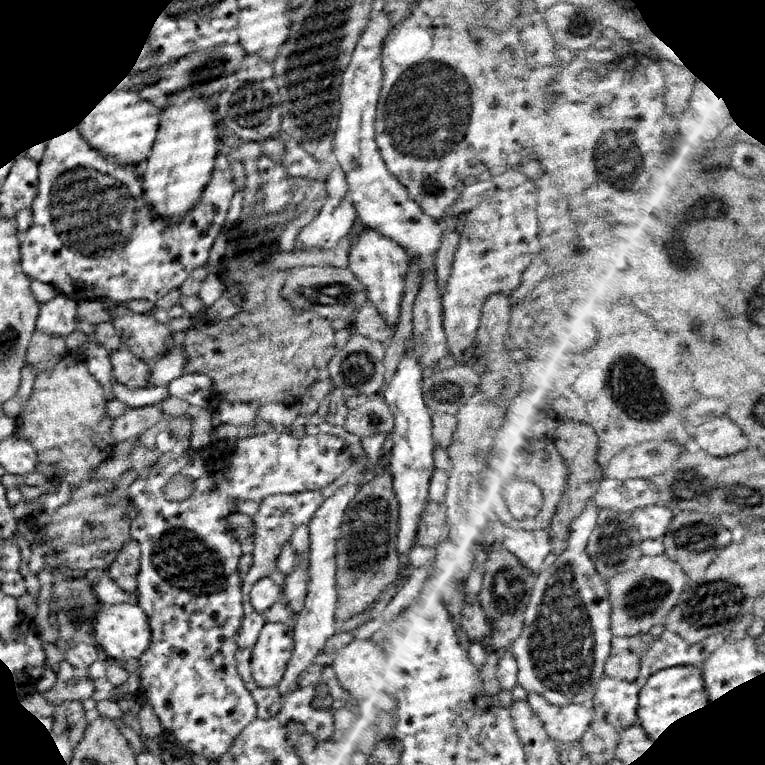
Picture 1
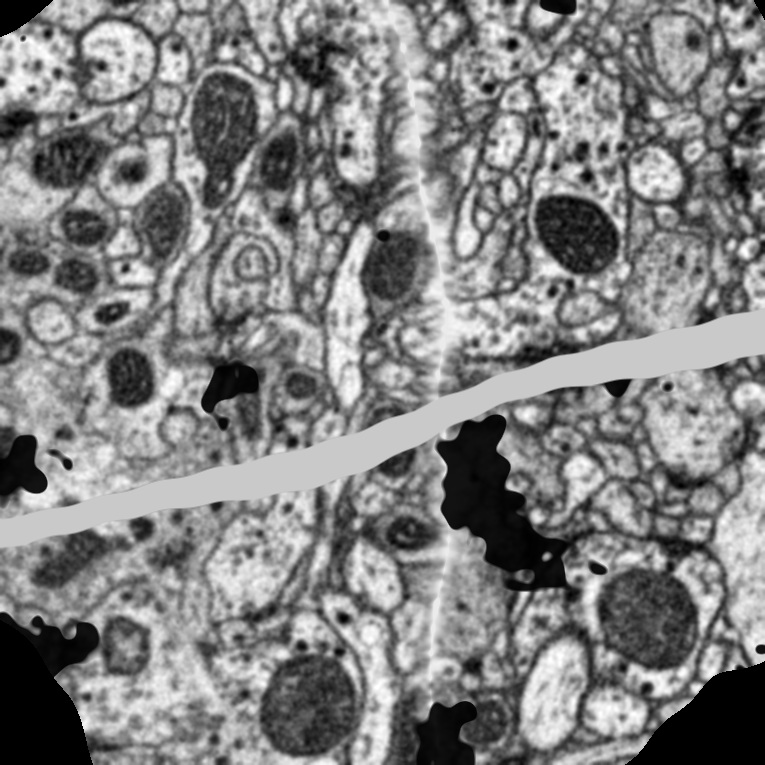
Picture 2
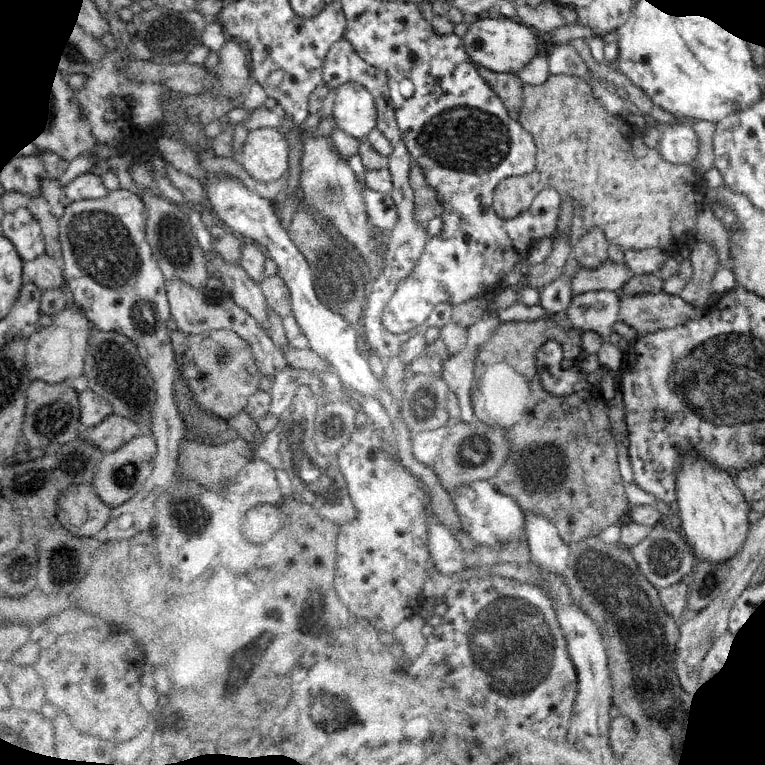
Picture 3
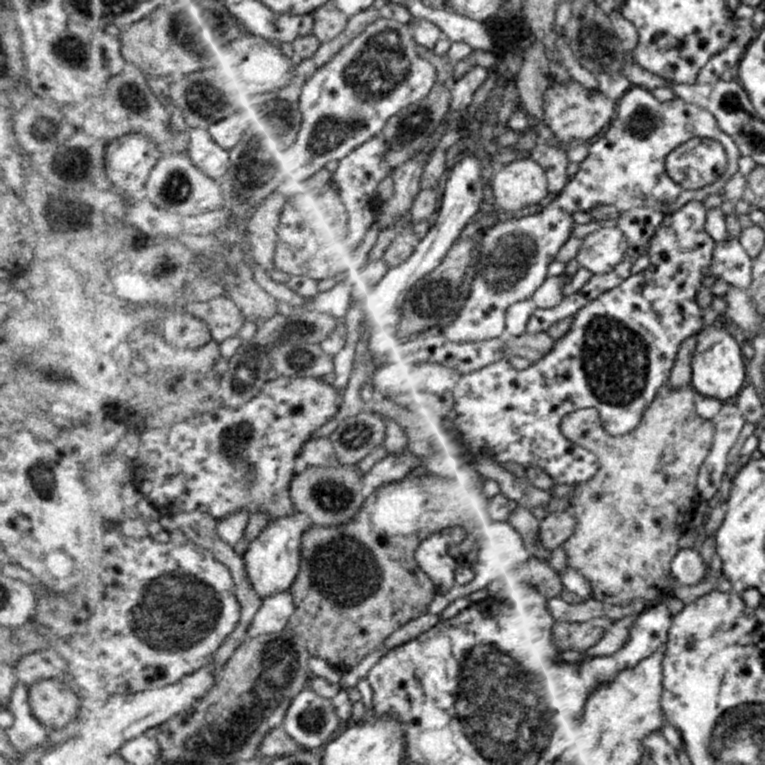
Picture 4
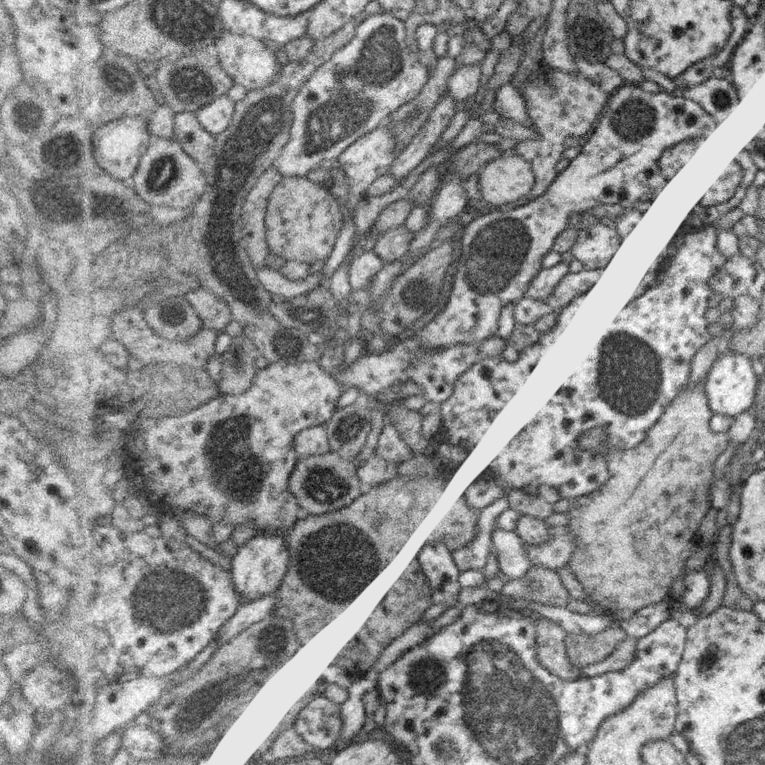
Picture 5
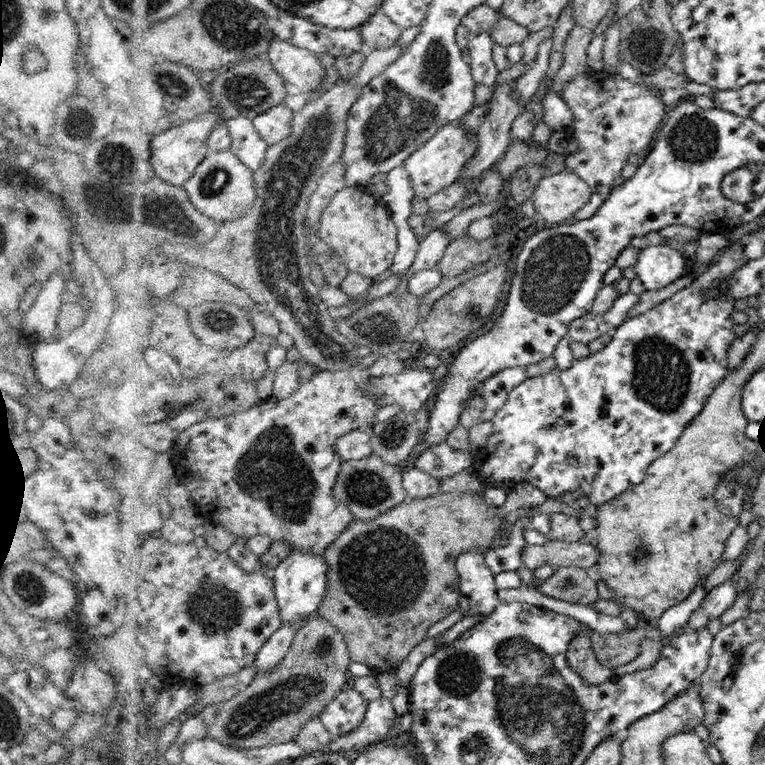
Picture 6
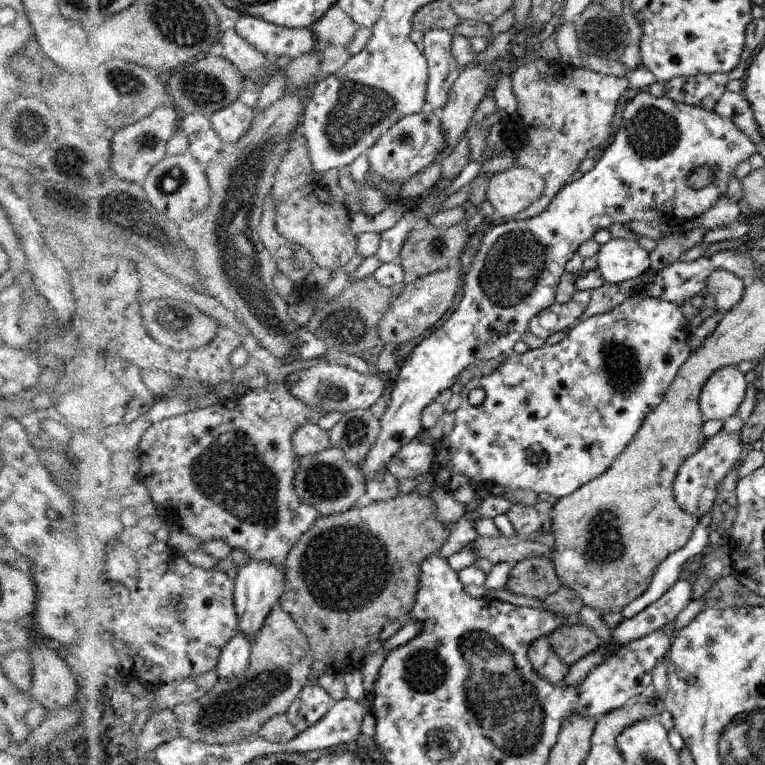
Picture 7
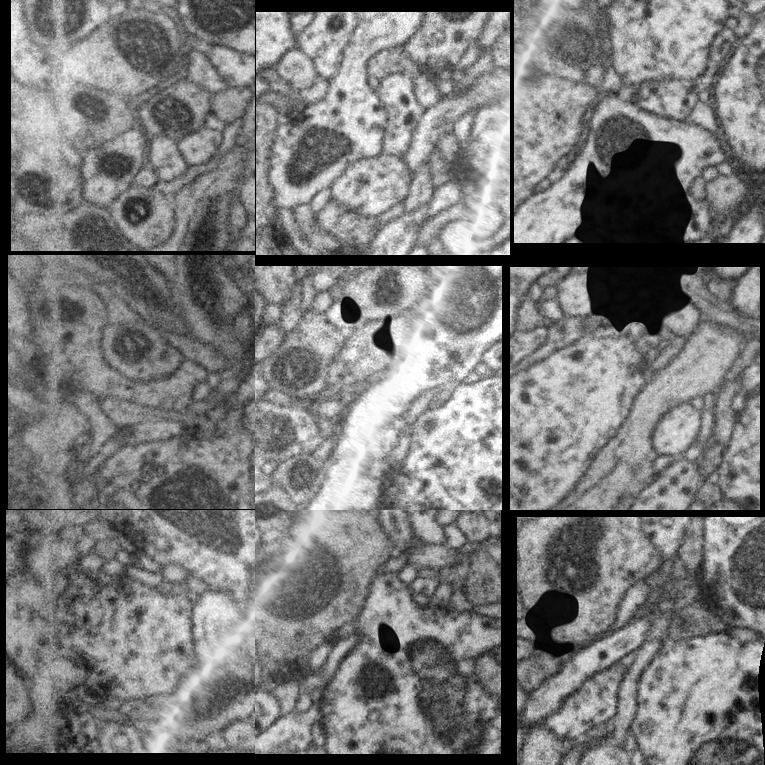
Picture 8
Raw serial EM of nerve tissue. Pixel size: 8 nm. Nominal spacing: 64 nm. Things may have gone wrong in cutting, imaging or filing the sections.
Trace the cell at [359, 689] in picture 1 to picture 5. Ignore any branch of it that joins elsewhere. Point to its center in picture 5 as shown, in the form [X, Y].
[501, 182]

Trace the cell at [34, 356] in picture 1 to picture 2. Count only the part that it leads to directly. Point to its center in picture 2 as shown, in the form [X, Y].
[706, 499]

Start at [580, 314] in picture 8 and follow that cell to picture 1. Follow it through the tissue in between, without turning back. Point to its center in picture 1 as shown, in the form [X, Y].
[270, 654]

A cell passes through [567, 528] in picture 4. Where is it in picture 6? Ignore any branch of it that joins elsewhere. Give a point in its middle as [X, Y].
[556, 553]

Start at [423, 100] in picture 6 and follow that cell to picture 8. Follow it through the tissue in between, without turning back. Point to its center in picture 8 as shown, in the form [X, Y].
[312, 150]

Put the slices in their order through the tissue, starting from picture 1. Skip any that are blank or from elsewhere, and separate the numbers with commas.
1, 2, 3, 4, 5, 6, 7, 8

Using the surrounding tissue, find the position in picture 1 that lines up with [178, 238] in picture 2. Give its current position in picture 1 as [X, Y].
[598, 526]

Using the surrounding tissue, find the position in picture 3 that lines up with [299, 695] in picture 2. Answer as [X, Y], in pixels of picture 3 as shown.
[498, 645]

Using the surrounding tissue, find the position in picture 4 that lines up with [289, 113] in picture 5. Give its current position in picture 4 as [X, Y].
[295, 114]

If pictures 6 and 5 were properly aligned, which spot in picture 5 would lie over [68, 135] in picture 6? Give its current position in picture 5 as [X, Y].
[13, 127]

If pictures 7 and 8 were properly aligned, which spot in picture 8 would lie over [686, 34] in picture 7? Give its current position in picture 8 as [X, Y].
[652, 42]

